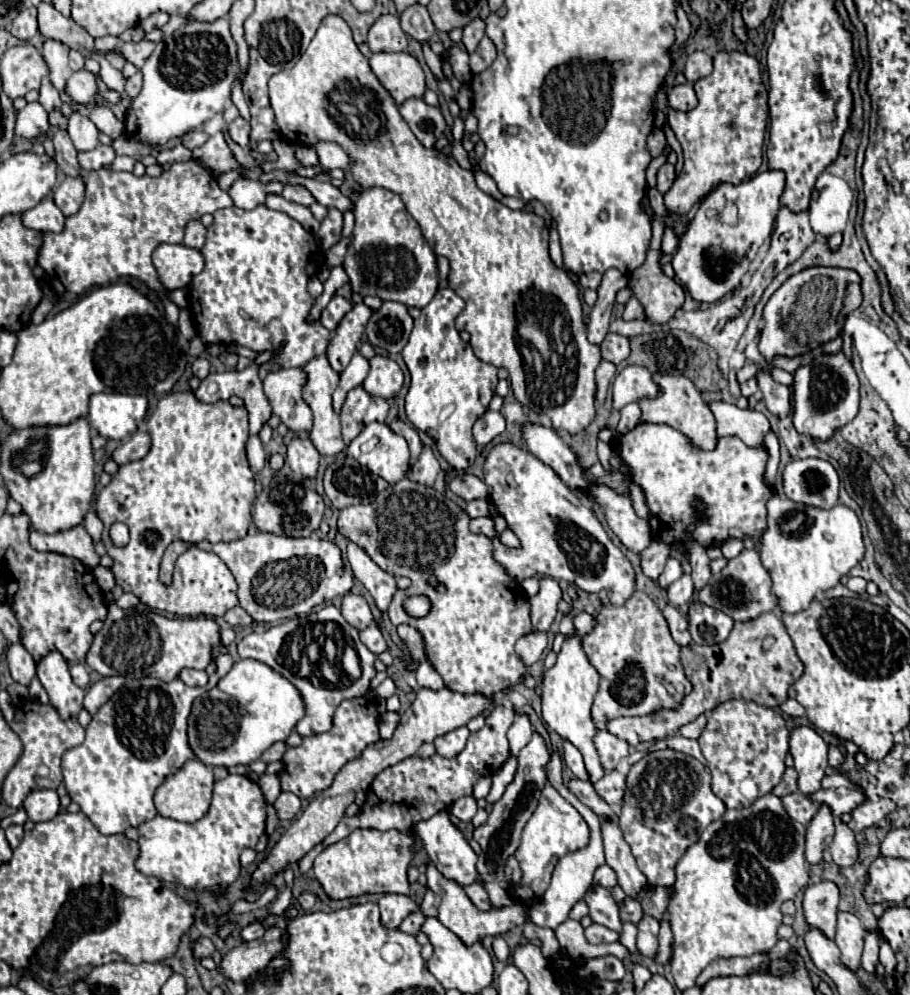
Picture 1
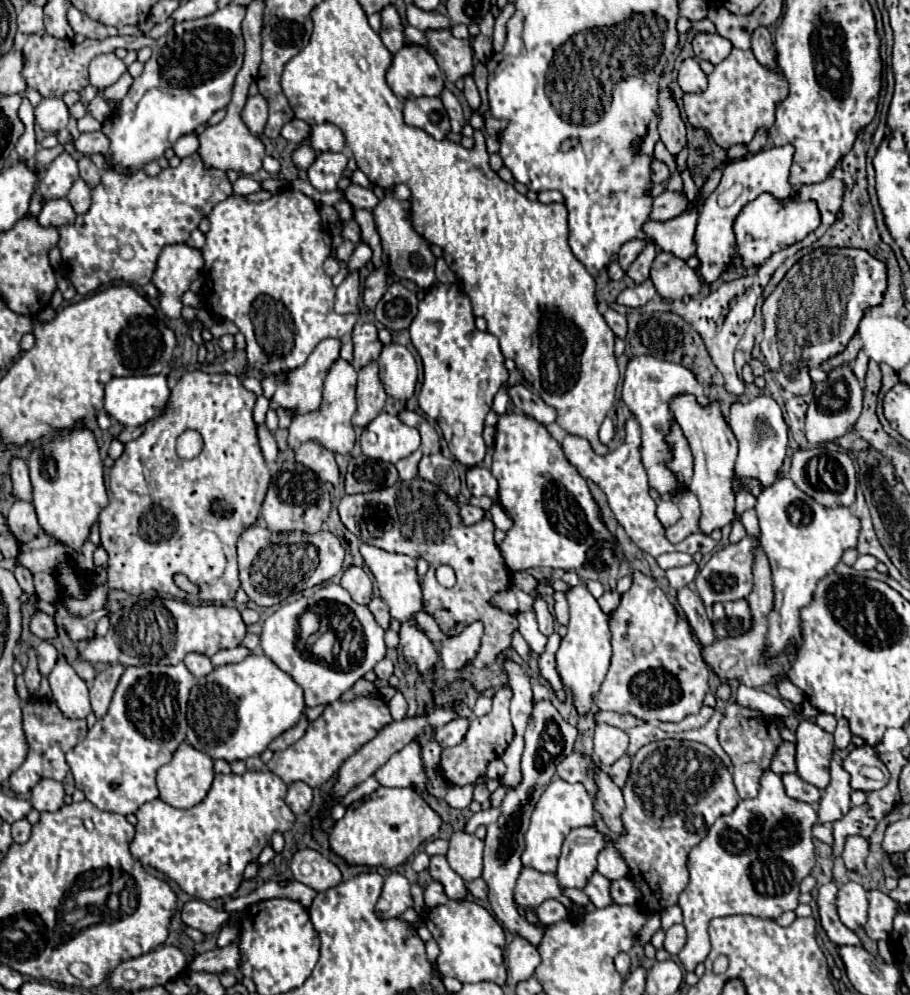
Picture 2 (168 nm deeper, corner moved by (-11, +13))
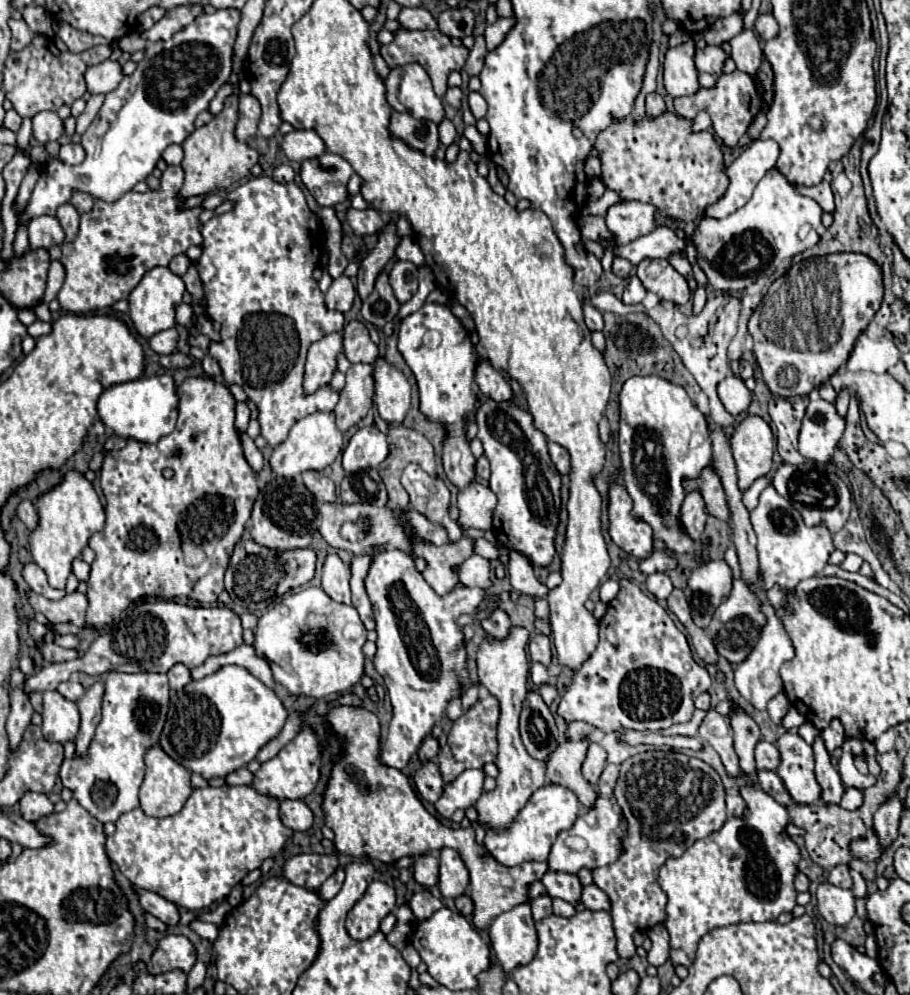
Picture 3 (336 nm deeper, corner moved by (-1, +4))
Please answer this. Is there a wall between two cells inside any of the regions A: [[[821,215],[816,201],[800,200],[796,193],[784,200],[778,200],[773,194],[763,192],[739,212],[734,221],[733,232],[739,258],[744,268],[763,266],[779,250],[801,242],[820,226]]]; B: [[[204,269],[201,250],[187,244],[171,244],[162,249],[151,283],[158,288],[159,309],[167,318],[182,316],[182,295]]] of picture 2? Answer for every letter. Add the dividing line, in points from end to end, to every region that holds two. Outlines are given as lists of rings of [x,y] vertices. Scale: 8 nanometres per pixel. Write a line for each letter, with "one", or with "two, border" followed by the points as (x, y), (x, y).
A: one
B: one

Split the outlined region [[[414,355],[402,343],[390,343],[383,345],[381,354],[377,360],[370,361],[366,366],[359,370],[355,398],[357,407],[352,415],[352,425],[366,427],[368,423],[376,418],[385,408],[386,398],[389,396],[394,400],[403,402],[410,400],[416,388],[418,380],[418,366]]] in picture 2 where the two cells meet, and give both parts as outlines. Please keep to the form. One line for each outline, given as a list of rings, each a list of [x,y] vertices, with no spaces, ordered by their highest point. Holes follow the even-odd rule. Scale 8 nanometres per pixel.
[[[405,344],[383,345],[377,365],[381,385],[390,398],[403,402],[412,398],[418,380],[418,366],[414,358]]]
[[[377,360],[370,361],[359,370],[355,390],[357,407],[352,415],[352,425],[366,427],[385,408],[386,391],[379,379]]]

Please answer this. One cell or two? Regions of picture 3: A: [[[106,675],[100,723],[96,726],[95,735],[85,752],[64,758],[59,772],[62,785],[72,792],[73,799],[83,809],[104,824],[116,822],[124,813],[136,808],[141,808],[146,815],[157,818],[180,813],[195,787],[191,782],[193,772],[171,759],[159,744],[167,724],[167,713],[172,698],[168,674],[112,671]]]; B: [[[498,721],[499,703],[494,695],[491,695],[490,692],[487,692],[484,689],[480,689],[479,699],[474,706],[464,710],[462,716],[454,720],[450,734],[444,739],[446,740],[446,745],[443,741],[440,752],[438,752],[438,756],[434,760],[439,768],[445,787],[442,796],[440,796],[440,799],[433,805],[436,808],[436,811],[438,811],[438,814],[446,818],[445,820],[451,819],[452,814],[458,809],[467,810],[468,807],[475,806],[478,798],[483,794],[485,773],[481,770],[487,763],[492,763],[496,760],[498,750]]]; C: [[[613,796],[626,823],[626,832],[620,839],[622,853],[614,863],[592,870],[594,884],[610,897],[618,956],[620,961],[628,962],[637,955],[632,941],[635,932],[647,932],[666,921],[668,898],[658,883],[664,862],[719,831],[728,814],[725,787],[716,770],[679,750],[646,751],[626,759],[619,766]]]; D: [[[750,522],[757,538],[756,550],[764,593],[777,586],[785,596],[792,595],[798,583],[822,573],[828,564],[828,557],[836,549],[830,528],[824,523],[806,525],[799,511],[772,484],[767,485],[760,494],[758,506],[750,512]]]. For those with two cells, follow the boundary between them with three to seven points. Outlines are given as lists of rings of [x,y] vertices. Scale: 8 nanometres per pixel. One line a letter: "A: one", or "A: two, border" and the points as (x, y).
A: two, border (158, 745), (152, 746), (144, 755), (144, 775), (138, 789), (140, 807)
B: two, border (480, 770), (478, 768), (466, 769), (445, 785)
C: one
D: one

